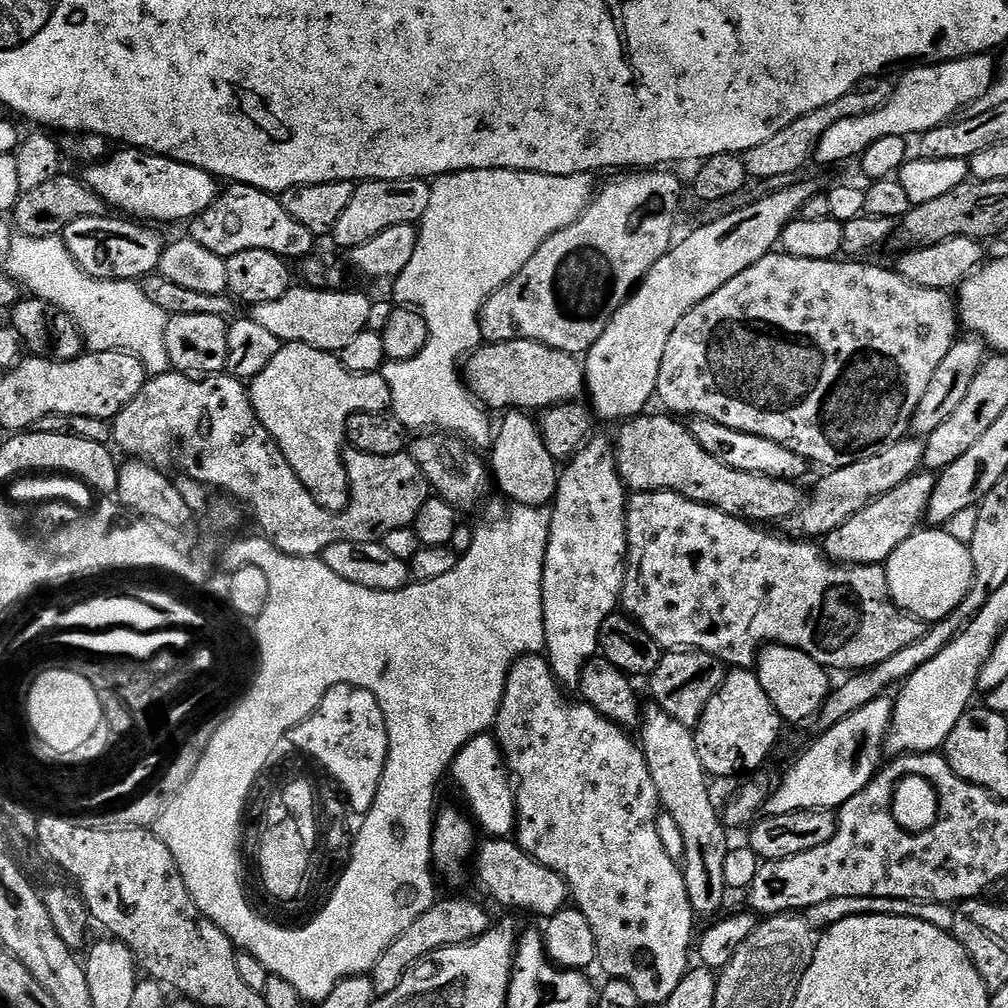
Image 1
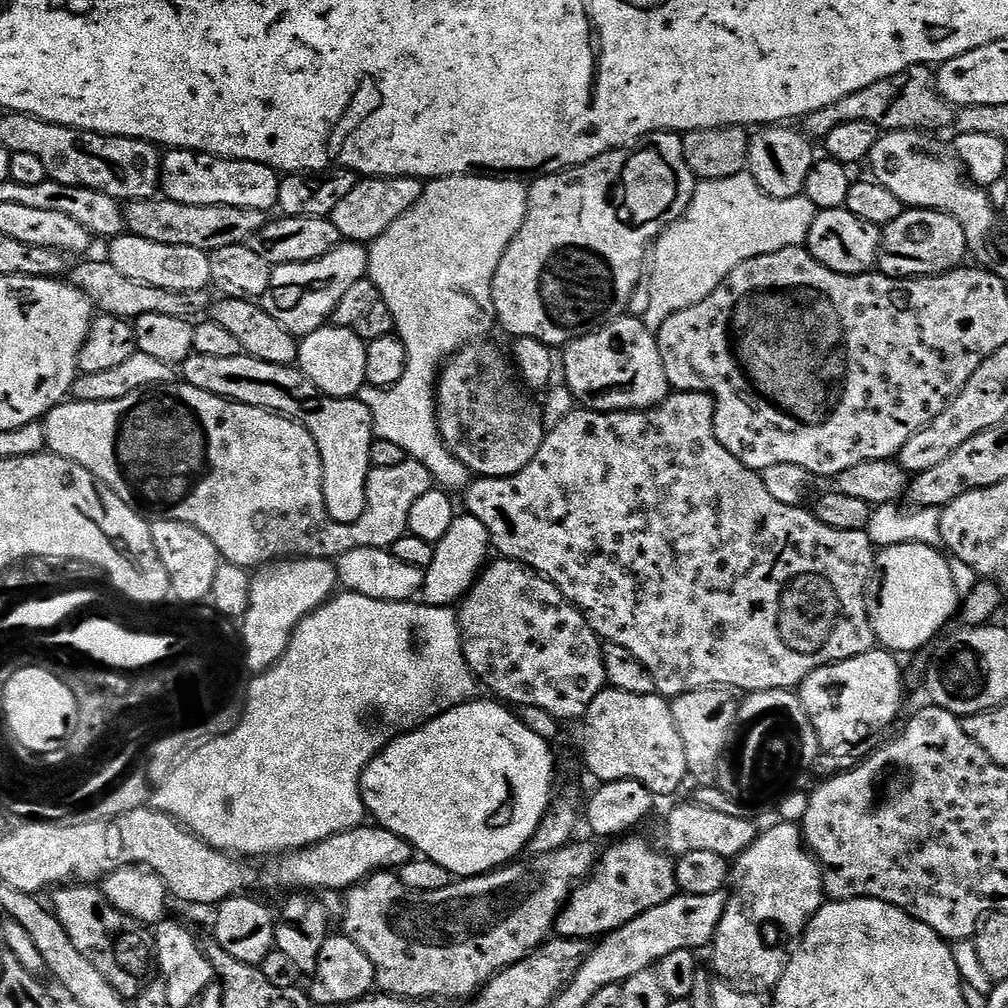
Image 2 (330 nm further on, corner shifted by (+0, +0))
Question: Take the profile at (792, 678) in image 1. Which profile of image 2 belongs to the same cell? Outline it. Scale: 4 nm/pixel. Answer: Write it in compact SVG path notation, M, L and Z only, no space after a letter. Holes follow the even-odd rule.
M877 646L866 654L858 654L849 660L839 660L837 664L827 664L814 670L798 686L798 695L810 722L816 731L821 749L828 754L840 754L852 750L855 744L864 744L871 736L879 734L896 720L900 707L904 704L904 676L900 664L893 653Z

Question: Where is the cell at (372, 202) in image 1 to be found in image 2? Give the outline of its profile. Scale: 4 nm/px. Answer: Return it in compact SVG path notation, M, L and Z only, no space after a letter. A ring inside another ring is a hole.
M373 176L357 179L354 190L334 206L331 219L338 226L341 237L348 242L371 242L383 232L390 230L406 210L418 202L424 193L425 181L417 180L415 176Z

